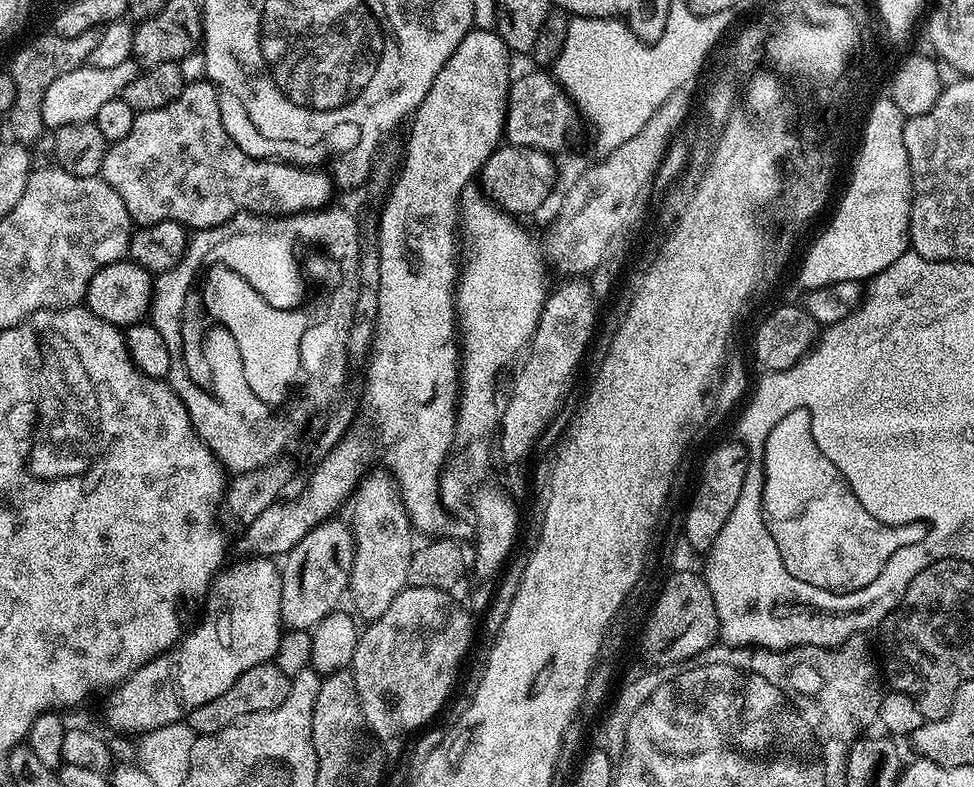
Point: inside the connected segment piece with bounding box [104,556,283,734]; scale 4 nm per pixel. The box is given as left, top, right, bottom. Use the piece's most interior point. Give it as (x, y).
(206, 663)

